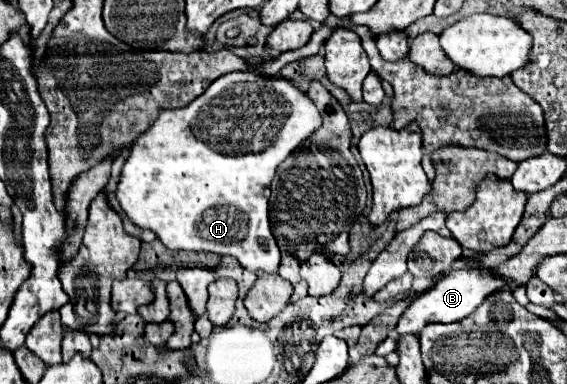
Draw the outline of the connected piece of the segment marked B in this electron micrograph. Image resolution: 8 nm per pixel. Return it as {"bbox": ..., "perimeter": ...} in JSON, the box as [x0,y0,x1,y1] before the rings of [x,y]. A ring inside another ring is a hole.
{"bbox":[396,261,506,335],"perimeter":[[[460,261],[460,269],[454,269],[452,273],[448,275],[440,275],[434,283],[434,287],[422,295],[416,295],[410,303],[410,307],[402,313],[398,325],[396,325],[396,331],[398,335],[418,335],[424,325],[428,323],[456,323],[460,319],[464,319],[466,315],[470,315],[488,295],[500,291],[506,281],[496,277],[494,273],[490,271],[484,271],[484,269],[478,269],[478,267],[470,267],[466,265],[464,261]]]}

